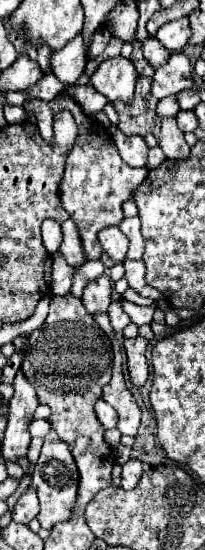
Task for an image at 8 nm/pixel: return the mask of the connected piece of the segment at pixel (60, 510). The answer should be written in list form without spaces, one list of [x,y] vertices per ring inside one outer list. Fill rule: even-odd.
[[[61,440],[57,442],[45,442],[41,448],[41,456],[35,464],[35,474],[31,480],[31,486],[37,488],[41,512],[37,514],[37,520],[43,528],[51,530],[59,522],[67,522],[73,516],[73,506],[77,498],[77,486],[79,486],[79,470],[75,466],[75,460],[69,452],[69,446]]]

